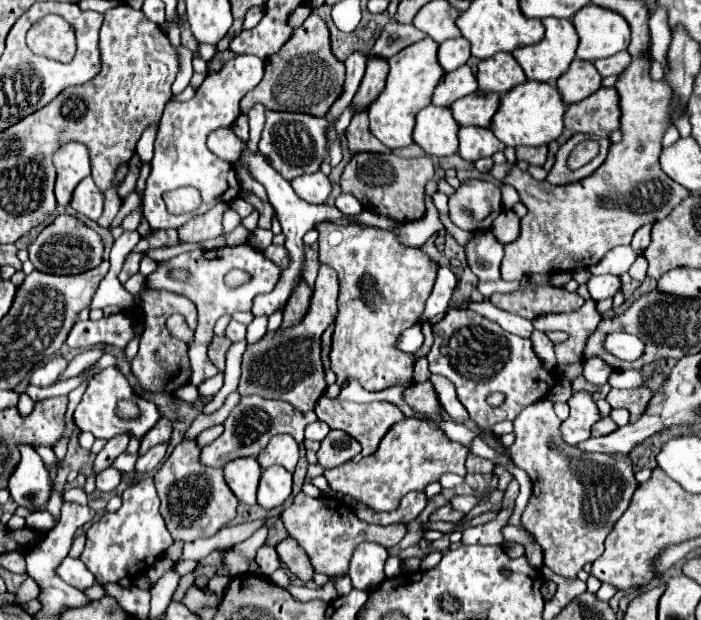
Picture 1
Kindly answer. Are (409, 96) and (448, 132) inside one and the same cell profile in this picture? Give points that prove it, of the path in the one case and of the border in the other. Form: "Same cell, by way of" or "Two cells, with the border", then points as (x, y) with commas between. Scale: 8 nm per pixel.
Two cells, with the border (413, 142), (413, 132), (414, 127), (416, 126), (416, 115), (422, 109), (425, 109), (426, 107), (428, 107), (428, 105), (432, 104)

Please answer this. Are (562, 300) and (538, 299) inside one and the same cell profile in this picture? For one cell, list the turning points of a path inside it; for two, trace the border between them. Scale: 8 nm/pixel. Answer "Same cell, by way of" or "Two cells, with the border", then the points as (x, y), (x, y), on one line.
Same cell, by way of (558, 307)

